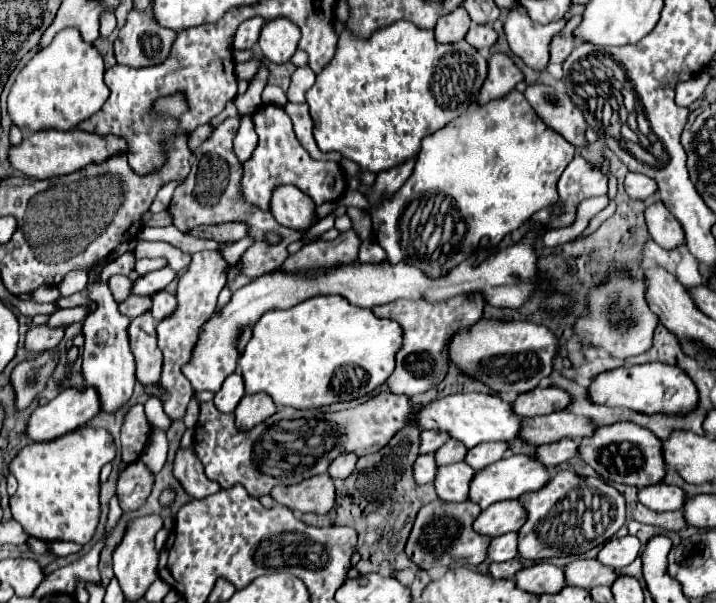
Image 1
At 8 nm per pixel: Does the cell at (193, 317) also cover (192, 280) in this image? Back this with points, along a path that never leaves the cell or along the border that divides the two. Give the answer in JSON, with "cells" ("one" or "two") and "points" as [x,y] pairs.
{"cells":"one","points":[[194,299]]}

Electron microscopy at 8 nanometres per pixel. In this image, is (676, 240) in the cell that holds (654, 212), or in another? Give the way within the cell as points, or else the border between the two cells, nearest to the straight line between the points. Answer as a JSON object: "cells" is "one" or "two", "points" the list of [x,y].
{"cells":"one","points":[[665,235]]}

